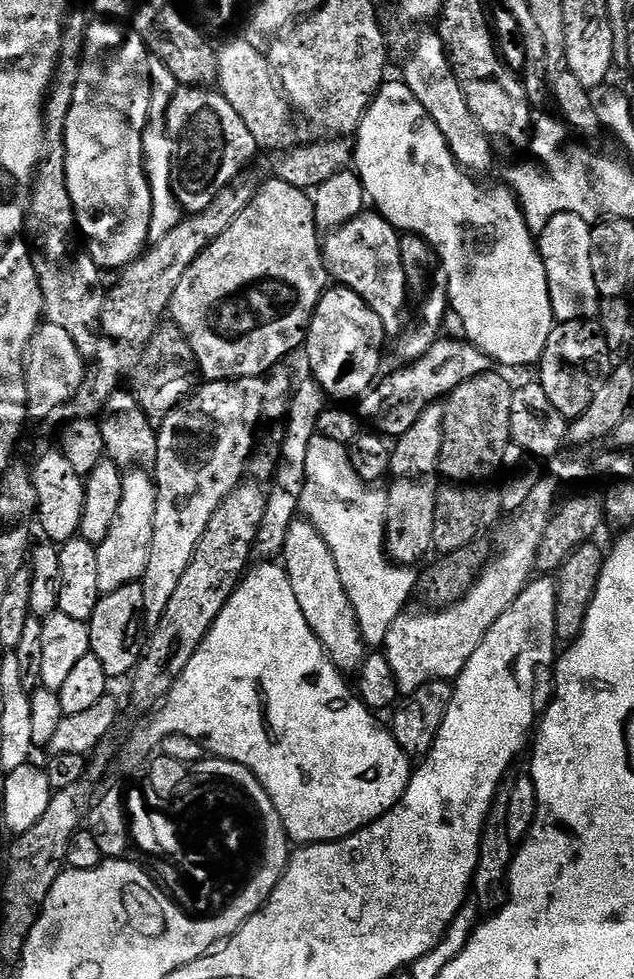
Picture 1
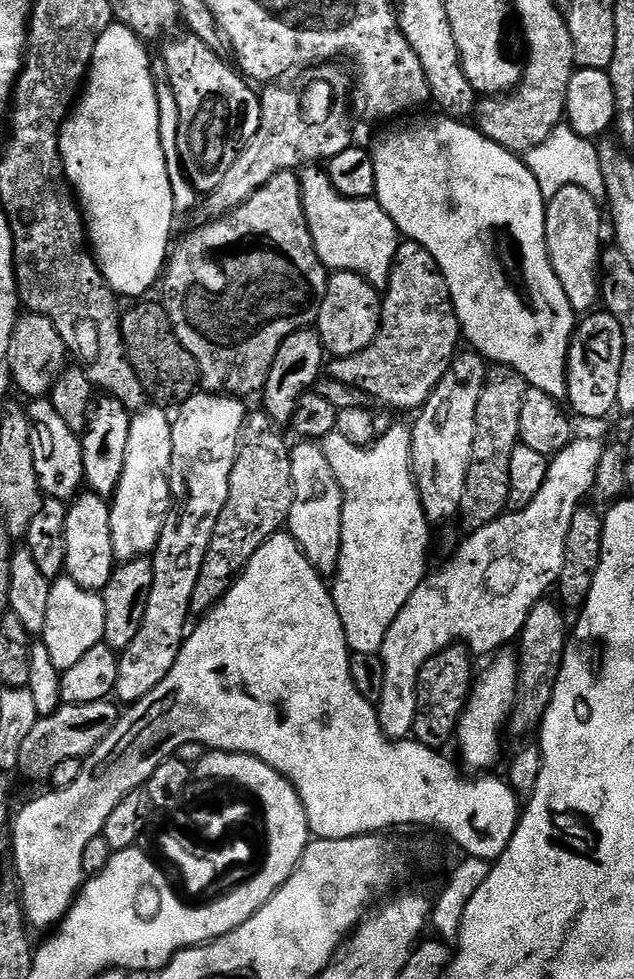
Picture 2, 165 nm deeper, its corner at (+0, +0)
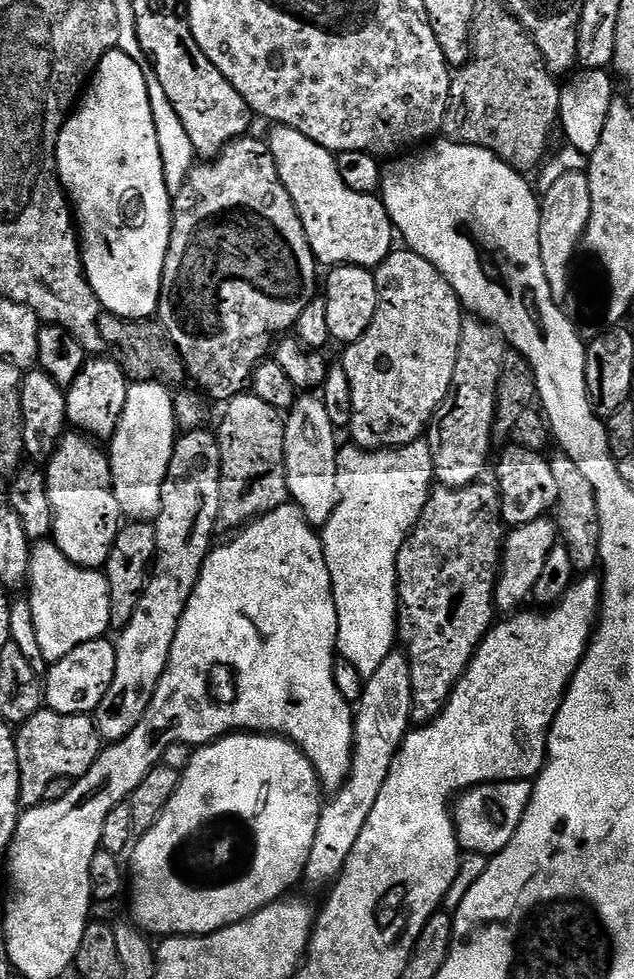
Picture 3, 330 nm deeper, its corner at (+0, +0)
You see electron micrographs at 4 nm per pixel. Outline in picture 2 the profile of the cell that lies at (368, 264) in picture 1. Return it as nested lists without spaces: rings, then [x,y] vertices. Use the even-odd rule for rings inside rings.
[[[309,166],[299,173],[302,206],[314,242],[314,250],[325,268],[332,272],[353,272],[378,290],[387,289],[402,237],[395,222],[374,198],[351,200],[340,195],[330,182],[327,171]]]

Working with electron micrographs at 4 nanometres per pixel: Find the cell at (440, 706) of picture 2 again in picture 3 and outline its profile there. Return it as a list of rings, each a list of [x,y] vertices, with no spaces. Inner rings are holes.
[[[477,482],[464,488],[433,487],[426,506],[404,541],[396,559],[398,585],[398,640],[406,647],[415,677],[412,686],[412,718],[431,722],[444,709],[456,681],[468,669],[478,646],[492,631],[496,582],[501,573],[500,558],[506,525],[500,518],[500,493],[491,483]]]

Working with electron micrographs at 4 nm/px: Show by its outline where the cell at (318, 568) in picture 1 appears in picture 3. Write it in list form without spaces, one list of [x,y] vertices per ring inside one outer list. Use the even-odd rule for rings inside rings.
[[[304,394],[297,399],[287,413],[284,429],[284,473],[291,503],[300,507],[313,528],[323,529],[324,523],[332,517],[338,499],[338,429],[330,422],[323,399],[316,394]]]

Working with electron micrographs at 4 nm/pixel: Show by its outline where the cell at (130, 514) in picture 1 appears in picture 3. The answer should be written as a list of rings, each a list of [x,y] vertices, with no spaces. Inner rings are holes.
[[[129,383],[126,410],[122,410],[118,430],[110,441],[112,489],[121,517],[132,522],[152,522],[160,515],[162,486],[168,477],[177,439],[173,393],[163,384]]]

